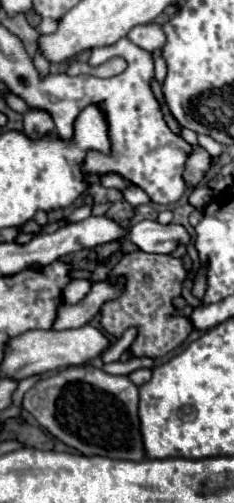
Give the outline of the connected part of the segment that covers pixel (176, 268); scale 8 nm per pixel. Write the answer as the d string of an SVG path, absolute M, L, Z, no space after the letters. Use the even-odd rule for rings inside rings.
M129 253L121 257L117 265L125 265L125 271L121 273L121 279L125 279L125 287L121 295L113 301L107 301L101 307L101 325L107 333L115 335L117 339L123 335L125 329L135 327L137 339L131 343L129 353L131 357L151 357L159 359L179 347L185 337L191 333L193 325L185 315L175 315L173 299L181 295L183 281L187 277L187 271L183 267L181 259L169 257L169 255L147 255L147 253ZM129 295L133 297L129 305ZM177 323L177 325L175 325ZM179 329L179 331L175 331Z

